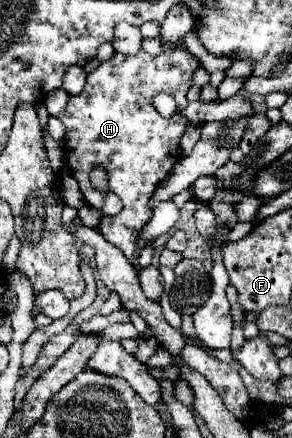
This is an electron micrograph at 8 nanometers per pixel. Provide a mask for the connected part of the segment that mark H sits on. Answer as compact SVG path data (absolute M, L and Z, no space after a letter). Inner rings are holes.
M143 50L133 58L115 54L87 76L83 92L69 96L65 110L59 114L59 120L67 128L67 168L77 178L85 202L97 210L103 208L105 192L91 186L89 170L97 164L111 170L109 190L121 198L123 210L117 216L103 214L99 232L115 244L131 264L135 264L139 256L135 246L137 236L151 218L149 198L179 160L179 140L187 126L179 110L187 106L185 94L191 88L191 74L197 66L197 58L187 50L165 50L159 58L151 58ZM161 92L175 96L177 112L171 118L163 118L153 106L153 98Z

